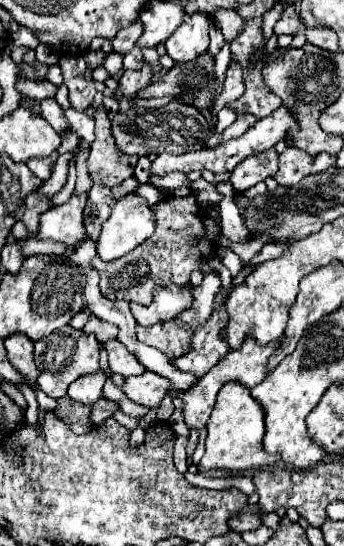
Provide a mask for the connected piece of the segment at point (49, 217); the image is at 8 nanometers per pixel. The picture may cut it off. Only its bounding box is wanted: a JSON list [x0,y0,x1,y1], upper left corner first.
[40,193,86,247]

